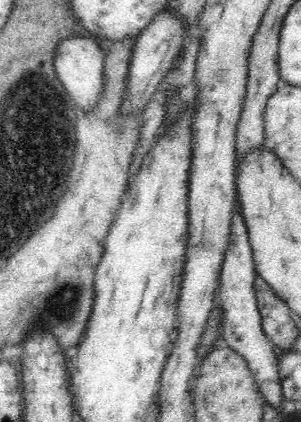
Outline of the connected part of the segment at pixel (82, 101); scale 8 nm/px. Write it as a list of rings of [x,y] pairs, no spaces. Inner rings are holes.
[[[85,34],[70,36],[57,45],[53,59],[55,72],[79,114],[89,112],[99,102],[103,90],[104,48],[94,37]]]

